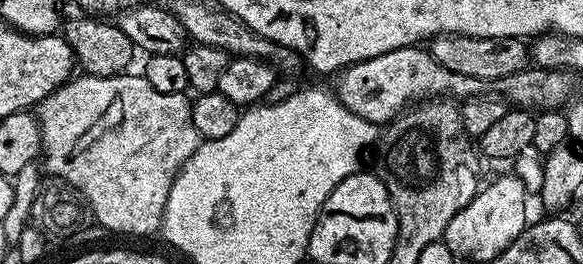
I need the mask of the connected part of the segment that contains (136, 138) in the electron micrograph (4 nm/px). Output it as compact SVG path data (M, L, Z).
M78 74L67 80L66 83L61 84L55 92L44 97L42 103L37 105L36 108L38 124L42 128L40 160L44 165L45 171L51 177L68 182L72 186L76 186L76 190L80 190L80 194L85 198L93 219L95 216L108 231L123 232L126 236L150 236L153 232L155 235L161 229L162 215L166 209L168 194L172 190L178 173L181 172L183 166L188 162L188 158L192 158L192 154L198 149L200 137L196 130L196 122L192 122L192 100L186 92L181 92L180 94L160 94L160 90L154 89L147 82L145 75L130 75L87 76L85 74Z

